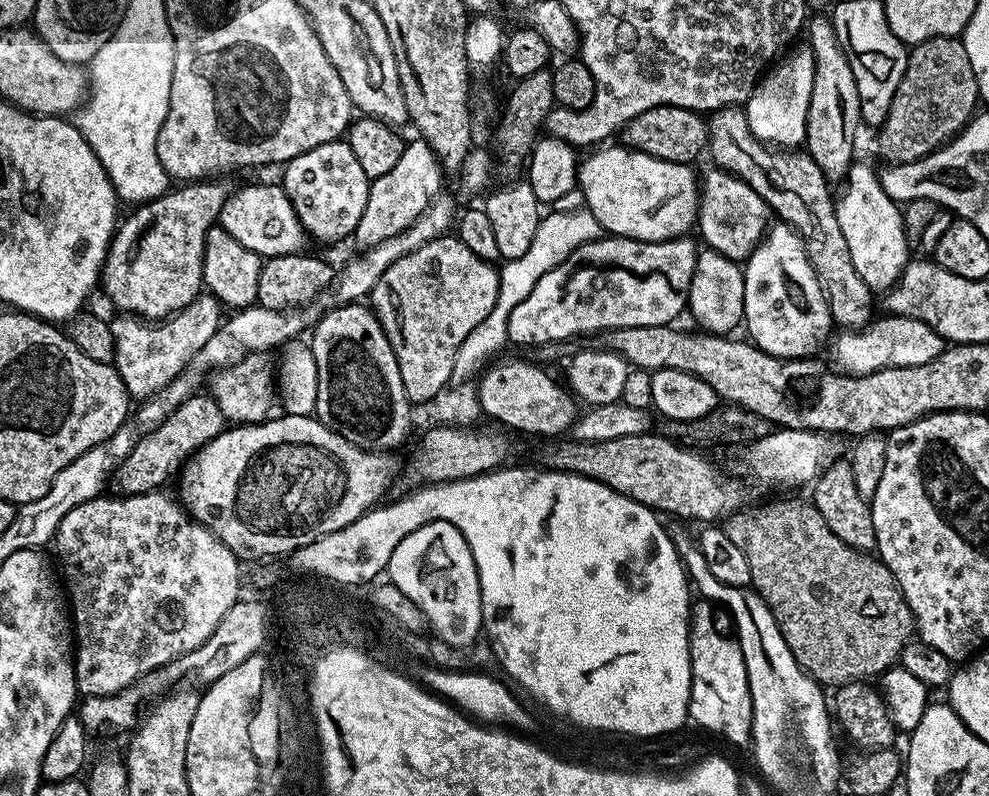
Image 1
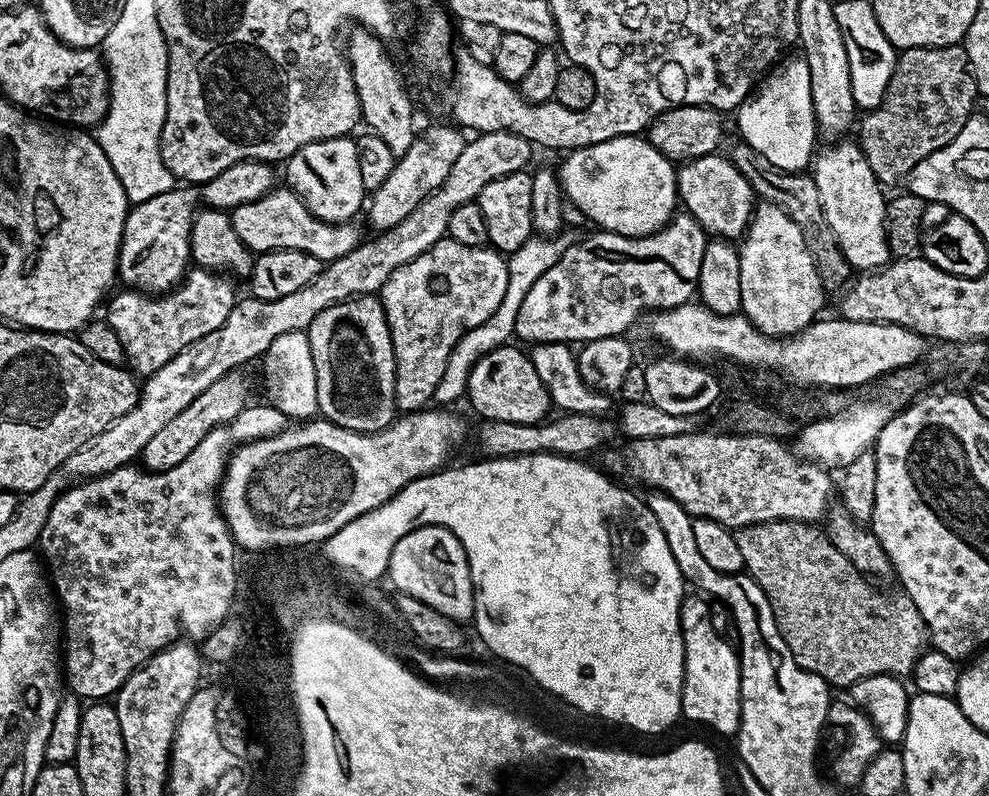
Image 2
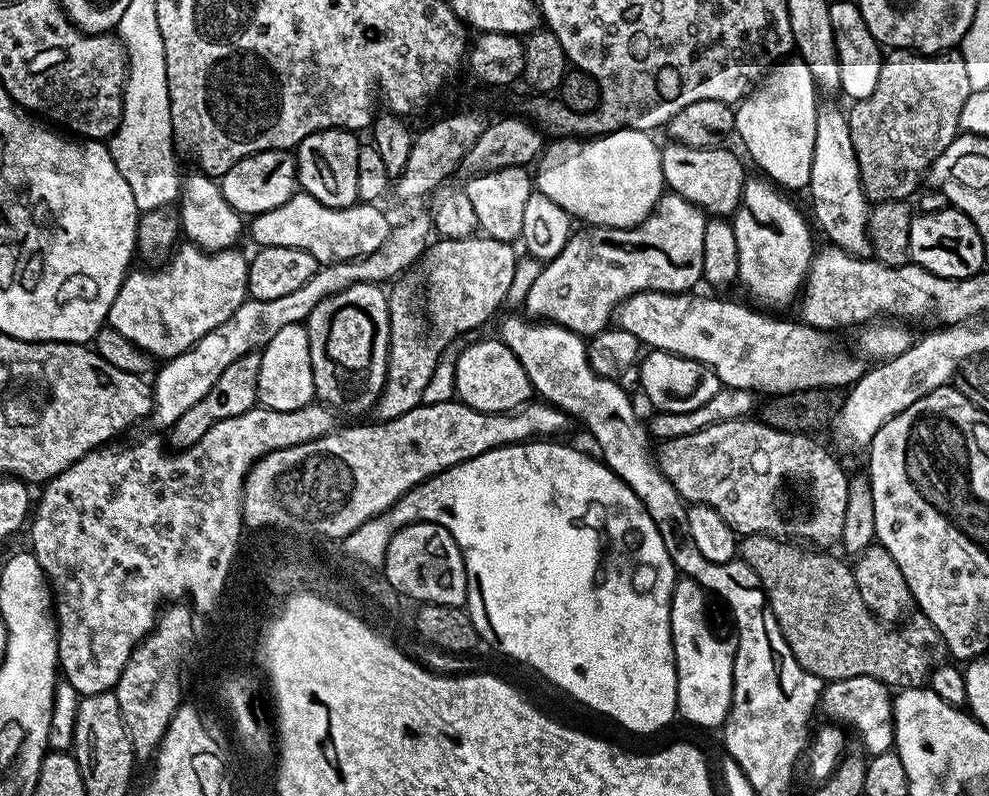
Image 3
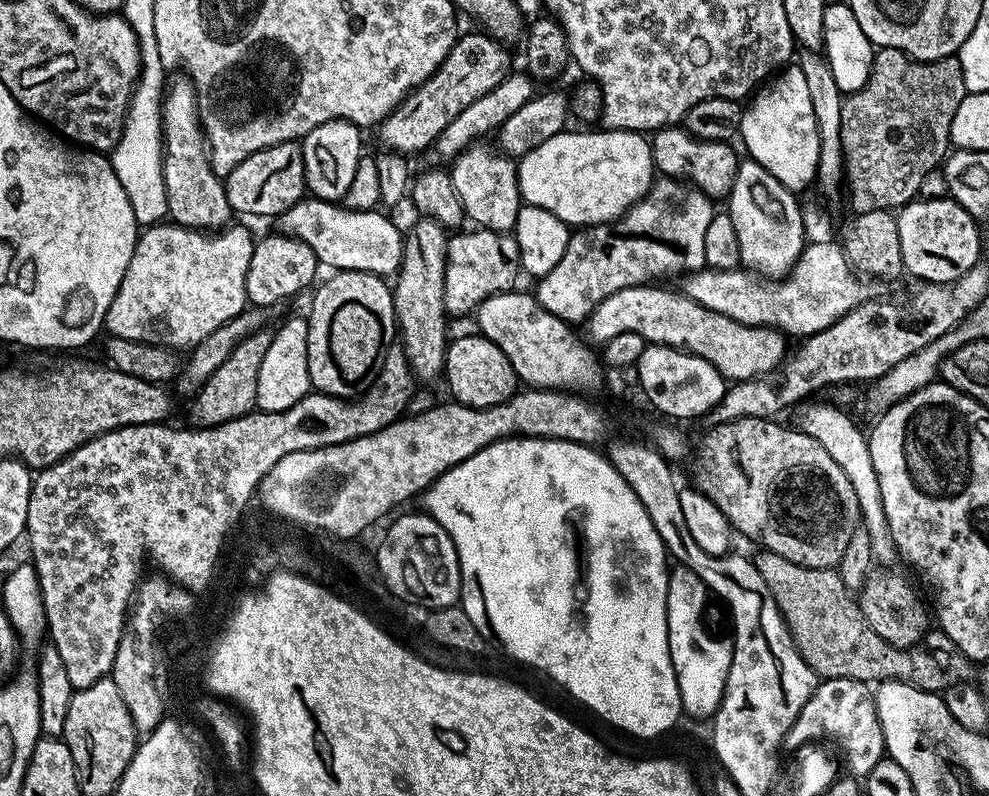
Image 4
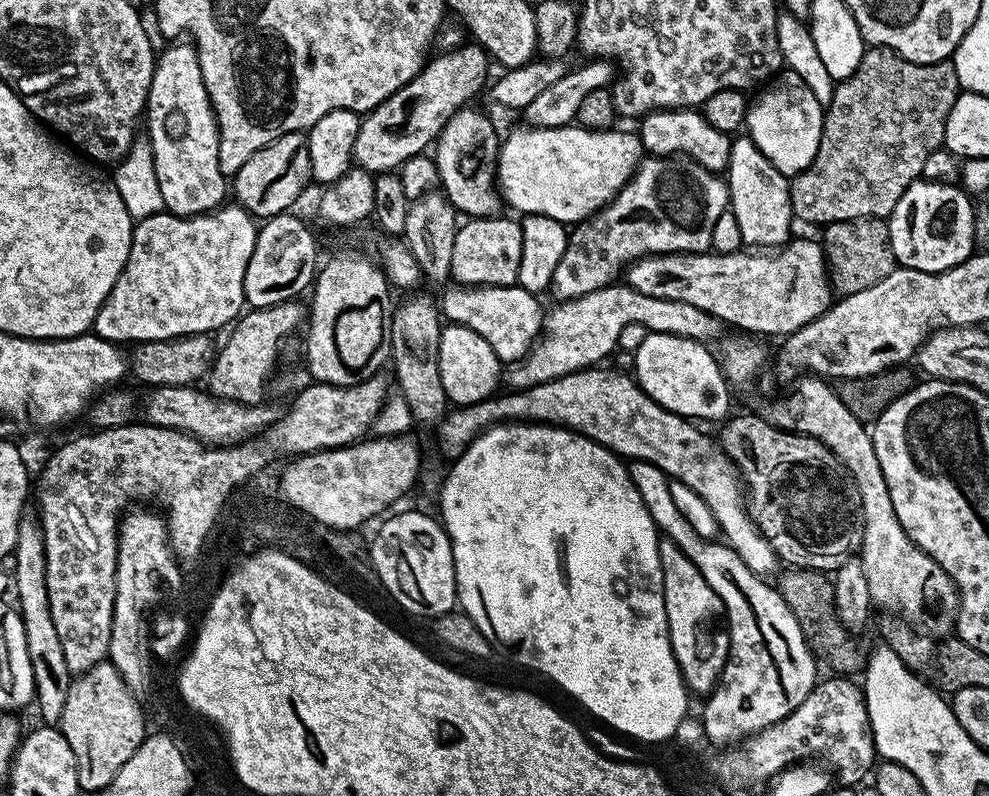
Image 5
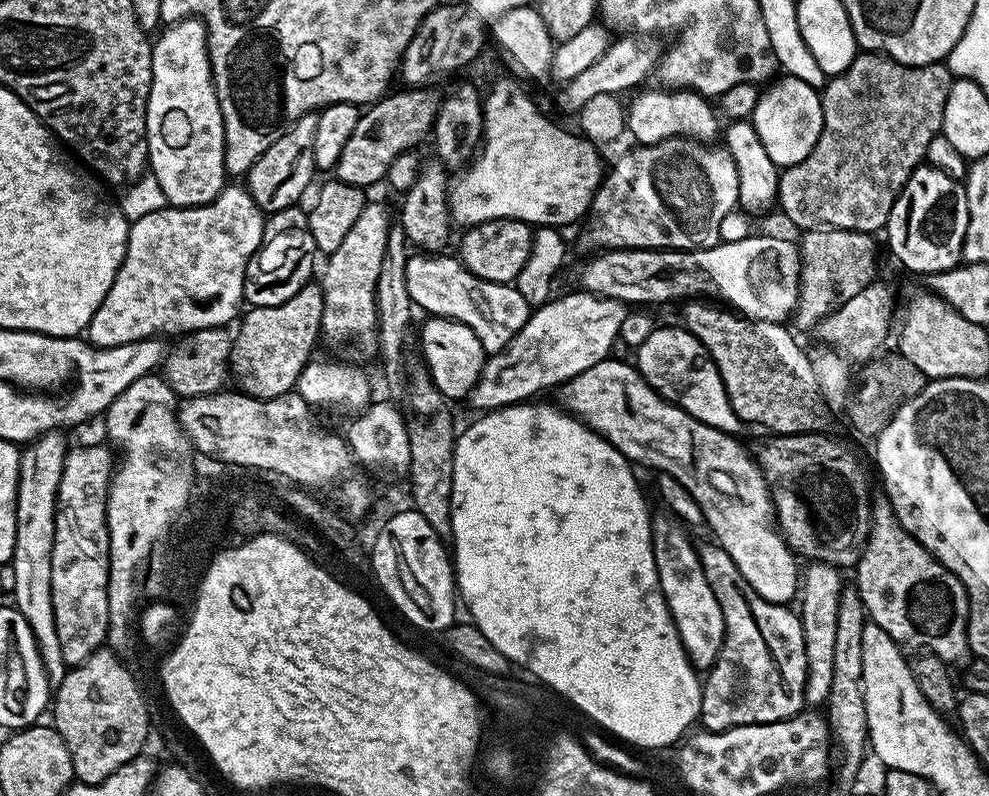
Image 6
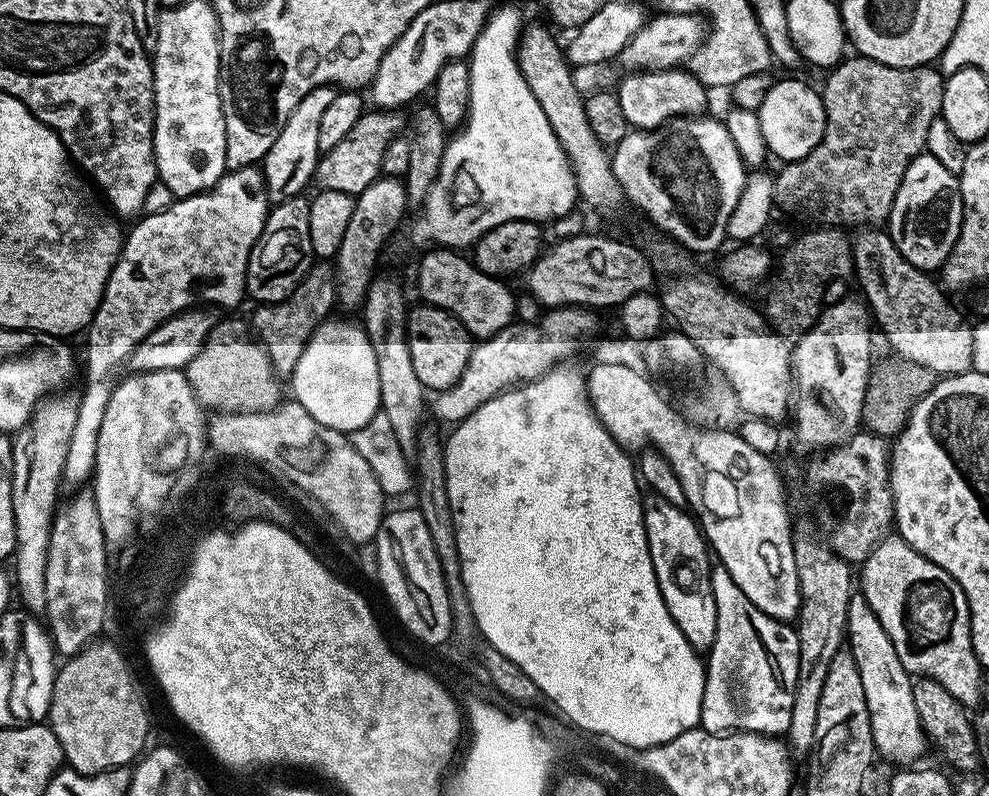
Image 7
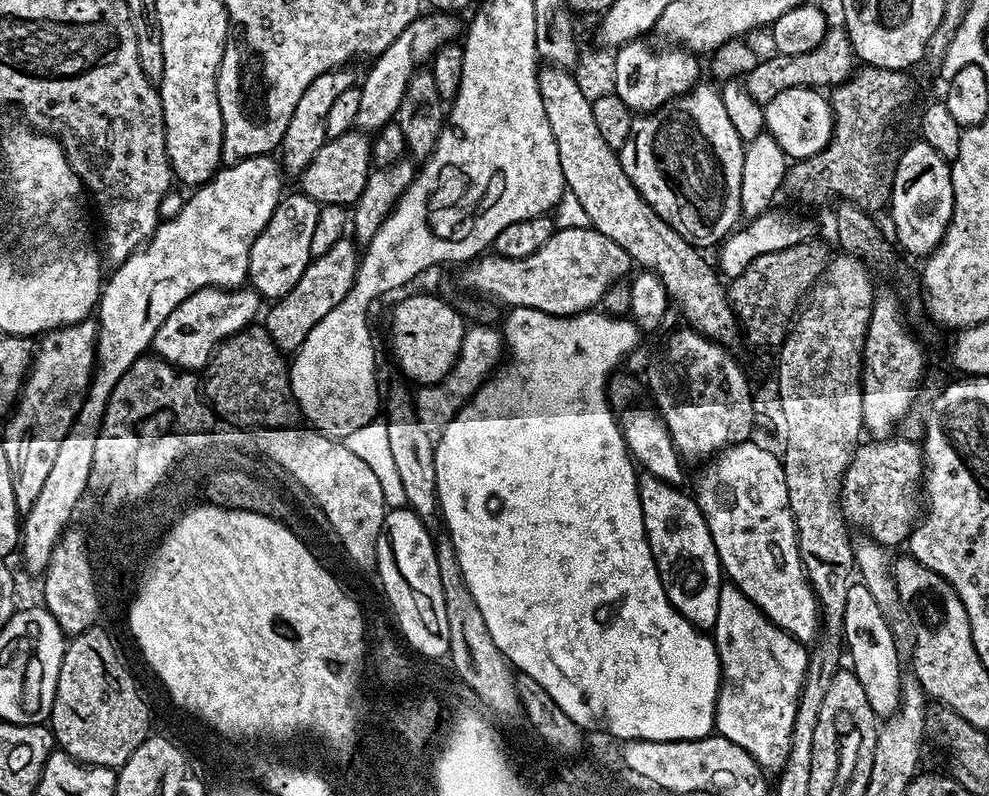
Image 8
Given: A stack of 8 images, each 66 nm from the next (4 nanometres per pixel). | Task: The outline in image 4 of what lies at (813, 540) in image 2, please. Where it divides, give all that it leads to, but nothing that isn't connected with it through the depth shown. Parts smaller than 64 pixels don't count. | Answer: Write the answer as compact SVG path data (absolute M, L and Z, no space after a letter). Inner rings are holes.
M761 551L759 555L754 560L758 574L762 574L762 582L766 582L798 654L817 677L825 680L854 678L865 682L900 680L923 692L937 694L943 693L950 686L973 679L973 661L968 660L966 654L962 654L962 650L958 650L958 646L954 646L954 642L950 642L950 638L946 638L942 631L929 631L914 648L895 648L890 646L890 642L878 638L878 634L870 630L866 618L861 614L857 597L843 584L836 568L803 568L773 552Z

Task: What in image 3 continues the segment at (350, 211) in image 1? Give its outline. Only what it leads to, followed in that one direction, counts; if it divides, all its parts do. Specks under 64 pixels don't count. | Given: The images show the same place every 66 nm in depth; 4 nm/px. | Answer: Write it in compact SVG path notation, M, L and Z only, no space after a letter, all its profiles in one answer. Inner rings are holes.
M327 128L296 145L296 178L299 187L331 208L349 208L358 200L358 150L361 141L347 128Z

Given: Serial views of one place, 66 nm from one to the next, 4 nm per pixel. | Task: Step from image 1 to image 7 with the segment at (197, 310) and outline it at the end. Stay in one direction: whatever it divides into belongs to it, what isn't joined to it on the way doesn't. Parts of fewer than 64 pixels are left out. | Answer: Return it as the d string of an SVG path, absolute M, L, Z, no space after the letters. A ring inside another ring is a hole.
M253 166L251 168L233 168L225 171L224 177L214 187L209 188L208 191L200 192L196 196L173 199L172 205L166 210L162 210L158 214L141 215L133 223L137 224L133 226L132 233L129 236L127 233L126 239L123 241L120 249L120 258L117 260L116 265L112 267L112 273L104 287L104 296L100 300L98 307L96 307L96 312L92 315L92 323L86 329L86 337L88 336L88 380L92 384L85 386L84 393L81 394L80 400L78 399L78 403L76 404L74 434L70 434L70 450L66 450L66 462L64 463L63 483L65 485L80 484L84 479L87 481L93 475L95 451L98 448L99 426L102 425L102 418L106 418L106 402L108 401L110 391L108 376L114 375L116 367L119 364L123 365L127 361L128 356L138 346L138 342L142 342L142 338L146 338L146 334L150 334L164 320L169 320L171 316L176 316L179 312L186 312L195 309L197 306L211 306L213 309L232 308L240 299L245 299L246 289L244 287L244 279L246 278L246 270L248 269L248 259L258 242L258 238L262 234L264 223L268 221L269 211L270 201L268 192L264 188L264 173L259 167Z

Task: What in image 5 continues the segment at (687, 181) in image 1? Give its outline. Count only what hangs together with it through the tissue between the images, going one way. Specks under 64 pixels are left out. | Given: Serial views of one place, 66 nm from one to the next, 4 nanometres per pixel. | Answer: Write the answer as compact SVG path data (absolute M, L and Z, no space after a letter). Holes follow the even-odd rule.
M579 126L563 128L516 128L503 137L498 161L498 187L503 199L520 214L549 216L565 226L575 226L599 212L614 199L640 166L642 149L635 131L592 131Z

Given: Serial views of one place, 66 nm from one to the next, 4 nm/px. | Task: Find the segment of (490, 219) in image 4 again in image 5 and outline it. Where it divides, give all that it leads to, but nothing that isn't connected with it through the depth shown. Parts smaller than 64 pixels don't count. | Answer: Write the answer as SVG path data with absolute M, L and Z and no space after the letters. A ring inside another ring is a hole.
M476 106L459 108L440 131L434 145L436 169L440 175L439 187L457 213L468 218L479 218L494 216L501 211L502 193L498 187L501 143L501 137L496 137L491 118L479 112Z

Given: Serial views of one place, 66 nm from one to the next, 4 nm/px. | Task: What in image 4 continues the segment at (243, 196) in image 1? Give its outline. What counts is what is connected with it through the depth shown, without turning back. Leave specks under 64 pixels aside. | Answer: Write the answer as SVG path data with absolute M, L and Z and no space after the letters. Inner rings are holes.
M301 198L290 210L283 212L278 217L279 231L286 236L292 236L296 240L306 242L310 250L314 250L317 261L324 264L328 270L339 270L341 272L373 272L376 276L392 278L400 271L400 263L404 257L404 236L402 228L395 224L388 216L383 216L383 211L354 210L347 206L330 200L318 200L315 198Z

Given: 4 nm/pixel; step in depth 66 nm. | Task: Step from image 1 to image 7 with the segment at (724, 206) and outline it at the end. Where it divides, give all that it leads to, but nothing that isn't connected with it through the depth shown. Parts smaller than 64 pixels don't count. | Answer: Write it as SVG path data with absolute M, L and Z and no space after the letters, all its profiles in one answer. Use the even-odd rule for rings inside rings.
M666 68L663 72L632 72L618 88L626 122L636 130L660 128L674 116L698 116L709 111L709 89L687 70Z

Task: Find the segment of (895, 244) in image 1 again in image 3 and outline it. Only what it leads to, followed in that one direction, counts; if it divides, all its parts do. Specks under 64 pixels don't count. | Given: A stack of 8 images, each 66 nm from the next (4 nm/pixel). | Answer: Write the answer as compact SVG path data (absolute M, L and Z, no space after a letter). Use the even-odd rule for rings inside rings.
M821 103L816 109L816 137L814 138L814 158L810 166L810 182L806 189L812 195L812 212L816 215L816 224L829 236L831 243L843 252L861 258L870 252L868 243L868 213L870 201L864 193L858 170L858 158L854 154L854 142L850 142L850 126L845 109L836 104Z

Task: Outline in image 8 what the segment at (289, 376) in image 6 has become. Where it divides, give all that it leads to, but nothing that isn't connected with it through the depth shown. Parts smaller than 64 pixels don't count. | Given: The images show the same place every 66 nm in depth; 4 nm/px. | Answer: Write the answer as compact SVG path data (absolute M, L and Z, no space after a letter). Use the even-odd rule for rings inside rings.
M342 238L330 246L324 255L313 258L302 270L302 278L291 288L285 296L280 297L271 305L268 317L262 320L262 326L270 334L277 348L285 354L295 354L306 342L306 334L350 294L352 285L356 282L356 266L358 263L357 241L352 238Z

